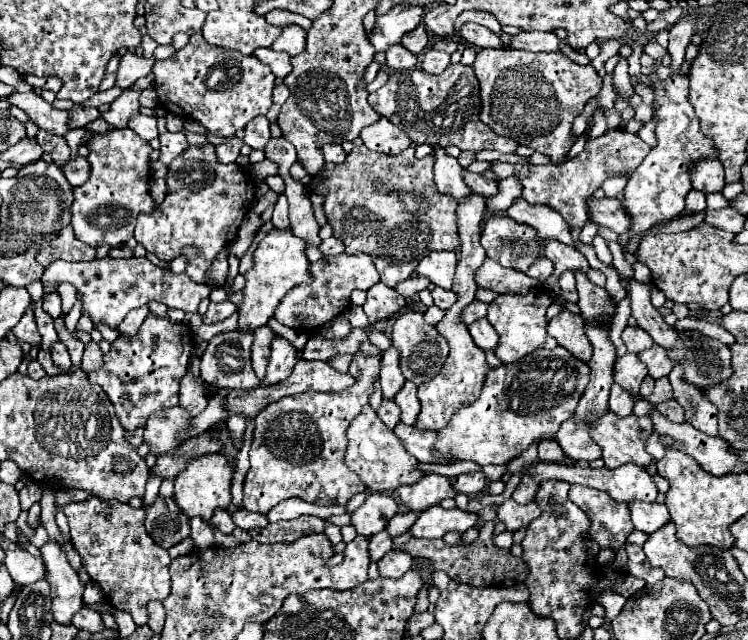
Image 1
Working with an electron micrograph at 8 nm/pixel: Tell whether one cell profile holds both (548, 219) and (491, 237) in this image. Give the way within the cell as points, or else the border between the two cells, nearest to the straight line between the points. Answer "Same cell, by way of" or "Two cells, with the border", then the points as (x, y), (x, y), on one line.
Two cells, with the border (506, 214), (511, 219), (513, 219), (514, 222), (532, 227), (534, 229), (534, 234), (537, 234), (538, 238), (540, 238), (541, 241)

